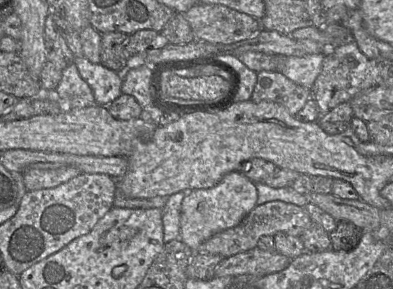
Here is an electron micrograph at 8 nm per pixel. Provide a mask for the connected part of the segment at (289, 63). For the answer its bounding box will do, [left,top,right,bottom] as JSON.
[276,53,324,89]

